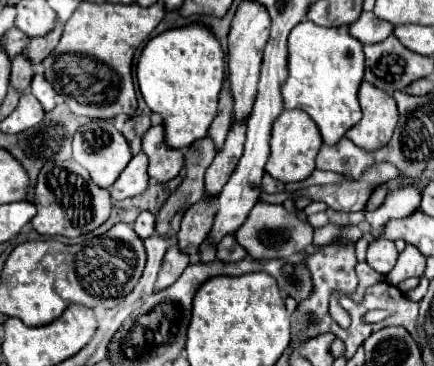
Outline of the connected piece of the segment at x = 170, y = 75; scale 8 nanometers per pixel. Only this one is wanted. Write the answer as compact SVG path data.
M188 25L188 27L164 31L146 43L136 67L138 67L136 77L138 77L142 97L150 107L150 111L162 115L164 141L170 149L184 149L190 147L194 141L206 137L208 125L216 117L218 95L224 83L224 67L226 67L224 53L218 39L214 39L214 35L204 25Z

